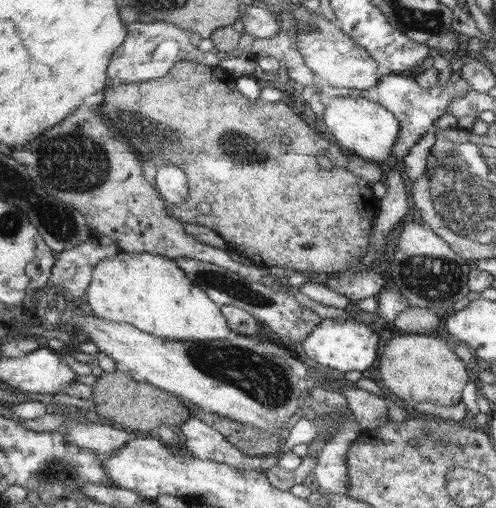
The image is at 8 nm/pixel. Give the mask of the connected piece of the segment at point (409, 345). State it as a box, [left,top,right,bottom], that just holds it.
[379,332,475,407]

